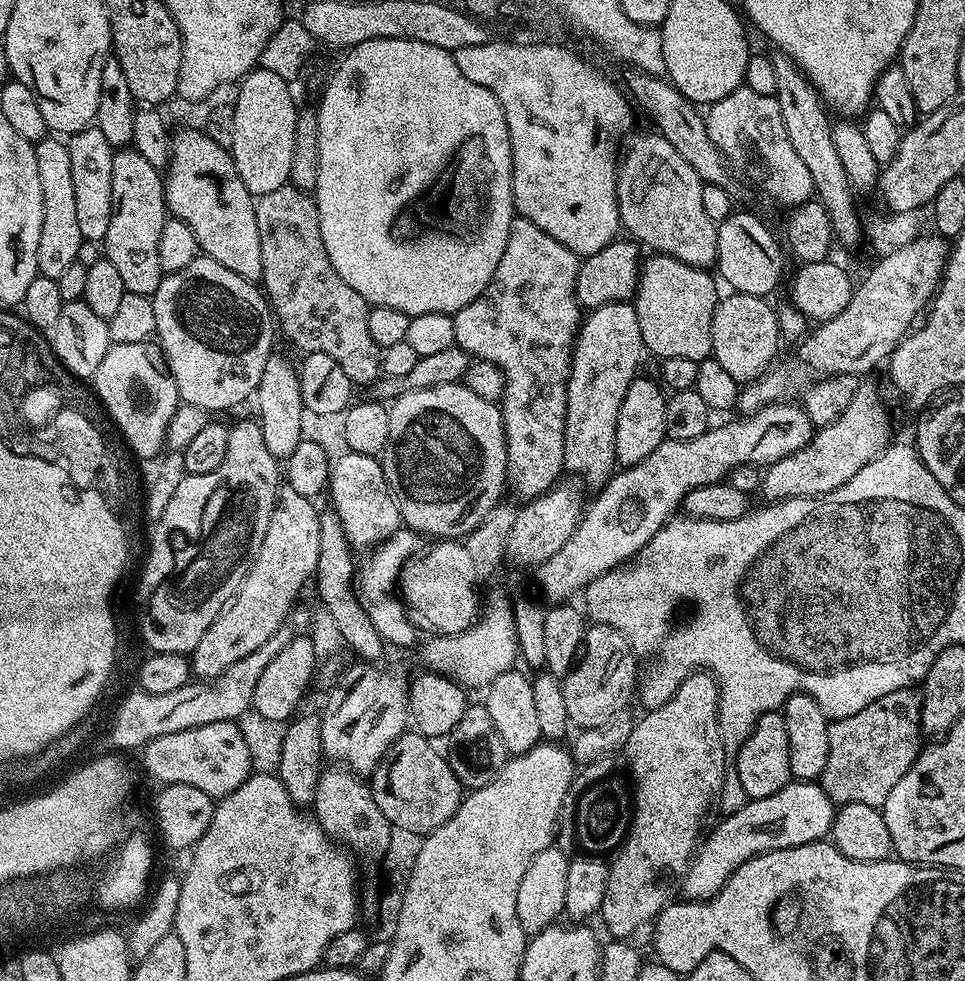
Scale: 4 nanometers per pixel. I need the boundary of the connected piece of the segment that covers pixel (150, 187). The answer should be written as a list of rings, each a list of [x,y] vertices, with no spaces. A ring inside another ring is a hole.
[[[129,146],[119,149],[112,157],[110,186],[112,213],[102,241],[103,255],[114,262],[118,275],[122,277],[124,291],[151,298],[160,285],[162,273],[158,262],[158,238],[169,215],[164,202],[164,176],[161,169],[150,166],[142,154]]]

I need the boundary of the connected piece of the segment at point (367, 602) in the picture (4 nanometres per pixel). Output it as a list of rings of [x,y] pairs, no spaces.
[[[404,526],[395,532],[390,538],[383,540],[381,544],[375,545],[367,553],[368,557],[358,564],[358,595],[360,605],[364,607],[364,613],[374,622],[374,630],[389,645],[396,648],[408,648],[416,640],[418,629],[410,622],[408,611],[404,608],[401,597],[398,595],[398,581],[400,578],[400,567],[410,555],[412,543],[418,540],[417,533],[411,528]]]

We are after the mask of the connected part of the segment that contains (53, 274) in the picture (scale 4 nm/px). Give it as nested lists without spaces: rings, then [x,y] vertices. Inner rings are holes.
[[[60,138],[35,141],[38,183],[42,185],[42,234],[38,234],[37,273],[56,281],[78,258],[78,246],[85,240],[78,227],[78,205],[74,199],[74,178],[70,171],[70,150]]]

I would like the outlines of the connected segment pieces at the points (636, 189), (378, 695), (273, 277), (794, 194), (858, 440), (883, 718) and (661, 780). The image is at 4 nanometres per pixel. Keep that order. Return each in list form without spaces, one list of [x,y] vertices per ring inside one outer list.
[[[649,130],[630,140],[627,141],[628,149],[625,152],[623,149],[619,157],[616,173],[616,197],[623,231],[645,249],[652,248],[648,250],[653,253],[673,256],[695,268],[711,269],[718,254],[718,226],[706,215],[706,210],[702,210],[704,184],[699,174],[686,158],[682,158],[682,154],[678,154],[678,150],[674,150],[674,146],[670,146],[670,142],[666,142],[664,136],[655,131]]]
[[[356,662],[348,673],[335,681],[332,693],[328,696],[328,705],[320,716],[322,730],[322,750],[329,761],[339,762],[357,776],[367,777],[378,766],[378,762],[390,750],[390,746],[409,727],[408,718],[408,685],[396,672],[387,672],[372,662]]]
[[[290,182],[284,184],[278,190],[270,190],[270,194],[259,197],[255,201],[256,217],[258,218],[258,242],[262,242],[262,291],[274,313],[275,319],[278,321],[278,328],[284,331],[285,336],[292,342],[296,348],[301,348],[301,353],[317,352],[318,354],[330,354],[330,358],[334,358],[334,362],[338,362],[338,366],[342,366],[342,370],[346,374],[346,378],[352,380],[353,385],[360,384],[375,385],[381,379],[380,370],[380,354],[382,349],[374,342],[374,338],[370,338],[370,326],[368,325],[368,314],[370,305],[362,298],[362,294],[358,294],[358,290],[354,290],[354,286],[346,286],[346,282],[342,282],[338,270],[334,270],[334,266],[330,262],[330,254],[326,254],[326,242],[322,242],[322,226],[320,225],[320,215],[316,209],[316,201],[309,193],[302,191],[301,188],[294,187]]]
[[[743,86],[735,88],[707,109],[706,123],[710,142],[714,142],[733,173],[741,172],[754,187],[761,188],[780,204],[795,206],[813,199],[810,170],[806,170],[794,146],[790,146],[786,126],[782,126],[782,110],[778,110],[775,96],[754,94],[754,90]]]
[[[868,382],[857,383],[854,398],[850,398],[850,406],[846,406],[846,410],[842,410],[834,422],[819,429],[808,441],[807,448],[763,469],[758,492],[765,496],[765,501],[830,494],[830,490],[838,490],[838,486],[850,482],[850,478],[854,478],[862,466],[878,458],[878,454],[882,454],[893,443],[892,420],[888,417],[888,408],[879,390],[872,384],[864,383]]]
[[[913,686],[894,690],[866,706],[866,710],[858,710],[858,714],[850,714],[850,718],[833,720],[828,726],[830,738],[830,754],[826,758],[826,770],[820,775],[819,783],[832,799],[833,804],[839,806],[850,802],[866,802],[866,806],[880,808],[890,798],[890,790],[894,790],[896,783],[910,770],[916,761],[916,755],[922,747],[922,729],[920,715],[924,698],[919,687]]]
[[[697,670],[681,682],[667,702],[657,708],[647,709],[643,713],[645,716],[632,725],[628,742],[622,749],[623,755],[628,755],[628,768],[632,771],[630,831],[615,849],[616,857],[611,857],[606,878],[606,898],[602,898],[598,913],[599,919],[604,919],[608,927],[609,937],[632,938],[643,924],[651,925],[673,899],[672,883],[675,880],[677,883],[688,869],[705,831],[704,819],[712,804],[714,808],[714,801],[724,787],[726,749],[720,736],[719,705],[720,687],[716,679],[710,672]]]

